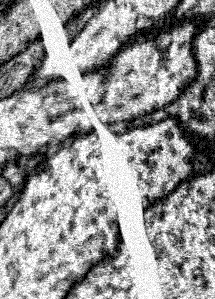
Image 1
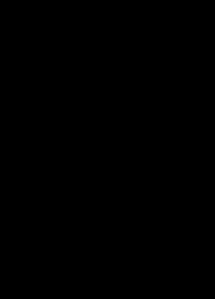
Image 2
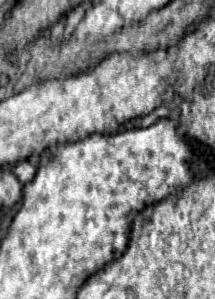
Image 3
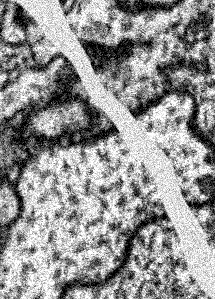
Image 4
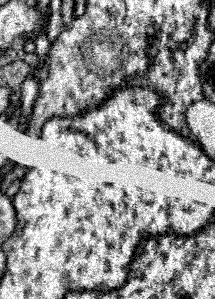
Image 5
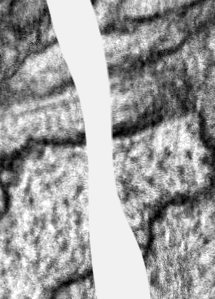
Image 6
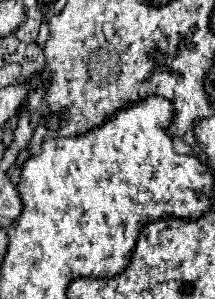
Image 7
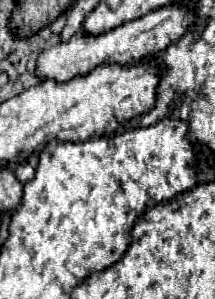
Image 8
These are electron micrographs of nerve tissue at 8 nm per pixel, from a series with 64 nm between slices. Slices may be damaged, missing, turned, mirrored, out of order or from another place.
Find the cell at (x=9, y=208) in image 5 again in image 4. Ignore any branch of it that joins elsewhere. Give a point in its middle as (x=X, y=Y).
(x=3, y=204)

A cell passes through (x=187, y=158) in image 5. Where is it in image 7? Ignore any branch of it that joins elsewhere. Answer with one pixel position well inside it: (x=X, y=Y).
(x=85, y=198)

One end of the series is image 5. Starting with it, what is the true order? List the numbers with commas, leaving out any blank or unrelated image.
5, 7, 4, 6, 8, 3, 1

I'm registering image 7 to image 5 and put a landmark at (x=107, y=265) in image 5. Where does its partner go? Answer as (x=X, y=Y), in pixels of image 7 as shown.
(x=110, y=253)

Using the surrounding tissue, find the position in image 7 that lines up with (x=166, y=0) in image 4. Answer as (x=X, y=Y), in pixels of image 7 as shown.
(x=157, y=7)

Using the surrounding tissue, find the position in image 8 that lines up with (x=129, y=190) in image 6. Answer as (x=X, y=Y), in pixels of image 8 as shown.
(x=117, y=193)

